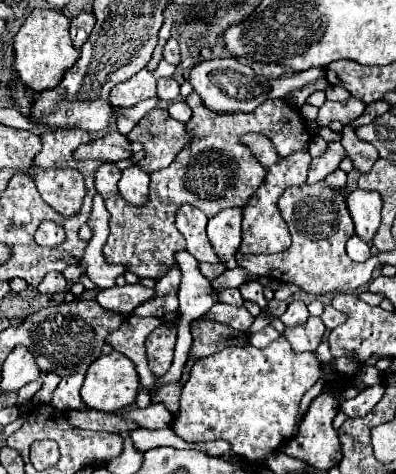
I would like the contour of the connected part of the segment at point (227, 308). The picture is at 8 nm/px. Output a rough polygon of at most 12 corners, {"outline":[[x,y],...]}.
{"outline":[[218,301],[208,317],[238,331],[250,329],[254,317],[246,307]]}

